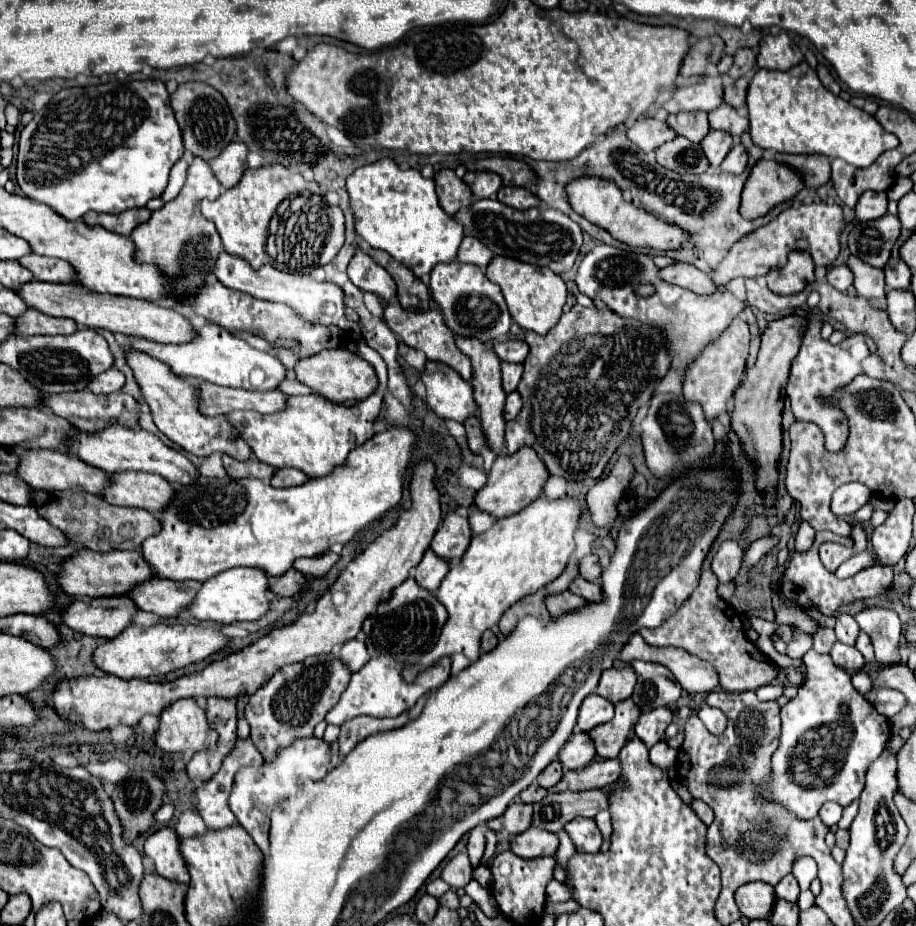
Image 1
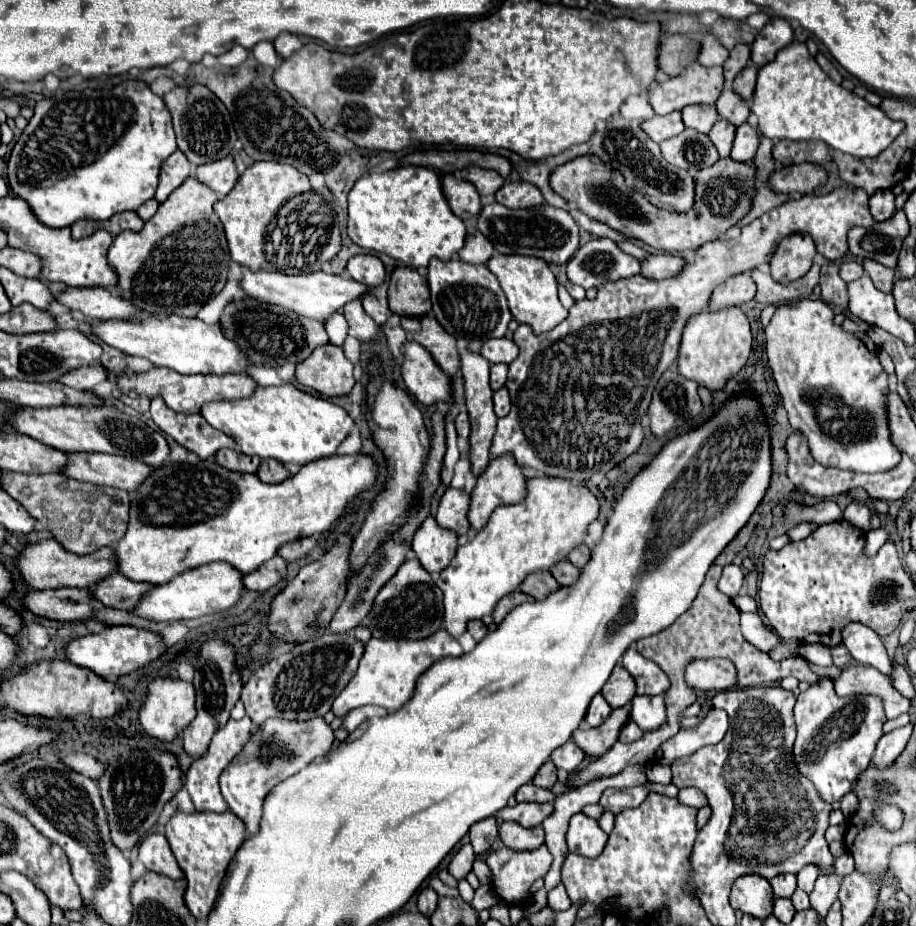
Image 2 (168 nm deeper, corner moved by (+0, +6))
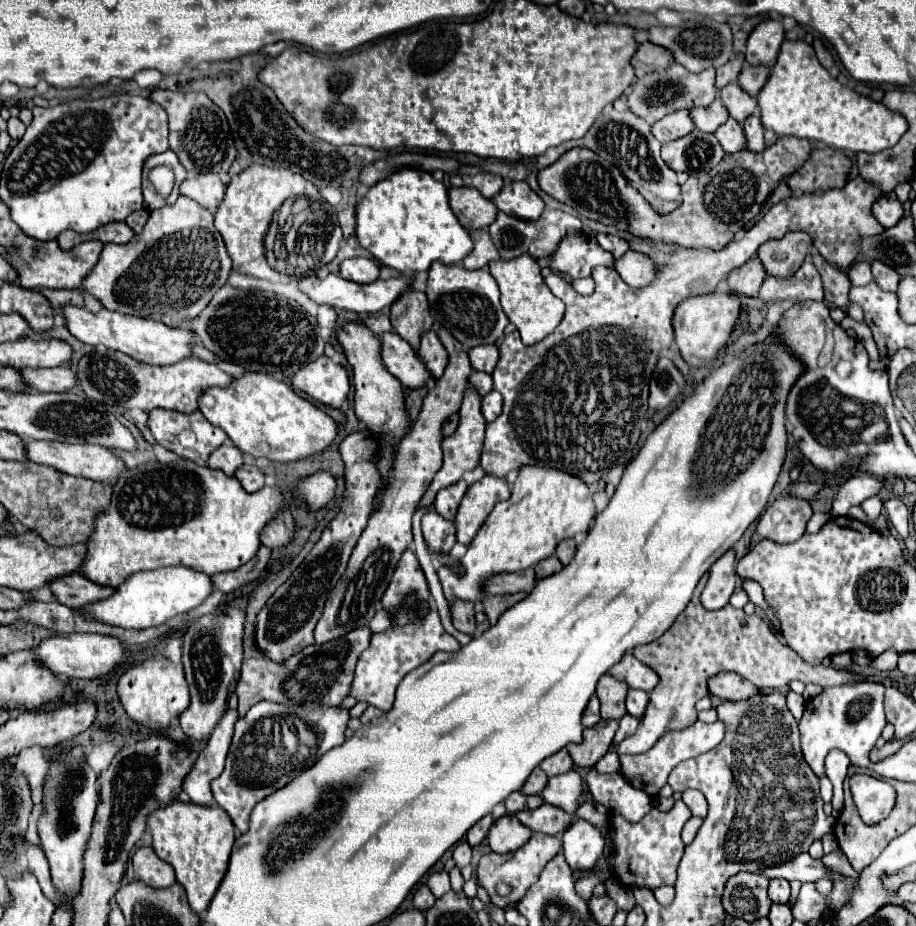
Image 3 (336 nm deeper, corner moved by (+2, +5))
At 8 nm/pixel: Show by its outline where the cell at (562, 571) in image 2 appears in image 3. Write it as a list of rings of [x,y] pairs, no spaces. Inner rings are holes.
[[[549,556],[549,558],[541,560],[541,562],[535,566],[535,574],[537,574],[537,578],[541,580],[541,578],[547,578],[547,576],[557,574],[561,568],[563,568],[563,564],[557,560],[557,556]]]

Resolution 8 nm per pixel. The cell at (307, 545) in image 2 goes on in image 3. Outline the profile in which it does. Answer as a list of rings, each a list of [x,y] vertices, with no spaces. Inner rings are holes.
[[[285,508],[283,514],[279,514],[263,532],[261,532],[261,542],[263,546],[273,548],[283,548],[287,544],[293,542],[295,536],[295,520],[289,514],[289,510]]]

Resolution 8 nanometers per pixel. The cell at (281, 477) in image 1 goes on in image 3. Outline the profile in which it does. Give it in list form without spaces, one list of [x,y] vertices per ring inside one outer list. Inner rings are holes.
[[[253,464],[253,466],[241,466],[241,470],[237,470],[235,478],[241,482],[241,486],[247,490],[247,492],[257,492],[265,486],[265,474]]]

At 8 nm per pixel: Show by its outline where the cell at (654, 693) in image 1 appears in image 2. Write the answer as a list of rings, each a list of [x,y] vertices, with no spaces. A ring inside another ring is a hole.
[[[629,647],[621,663],[635,679],[637,695],[663,695],[667,691],[667,685],[669,685],[667,675],[659,669],[659,665],[639,655],[639,651]]]

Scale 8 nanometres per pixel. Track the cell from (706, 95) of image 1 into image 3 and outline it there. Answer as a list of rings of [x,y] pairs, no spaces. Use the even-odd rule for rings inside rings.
[[[673,64],[667,70],[657,70],[651,72],[643,78],[639,78],[633,88],[629,90],[629,108],[637,116],[645,118],[649,124],[661,120],[665,114],[677,110],[677,108],[695,108],[695,106],[709,106],[717,96],[715,88],[715,68],[703,70],[699,74],[693,74],[685,70],[681,64]]]

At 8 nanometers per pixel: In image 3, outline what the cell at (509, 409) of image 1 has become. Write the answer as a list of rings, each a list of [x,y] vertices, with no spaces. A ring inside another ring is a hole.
[[[491,390],[487,396],[483,396],[483,416],[487,422],[493,422],[503,408],[503,398],[497,390]]]

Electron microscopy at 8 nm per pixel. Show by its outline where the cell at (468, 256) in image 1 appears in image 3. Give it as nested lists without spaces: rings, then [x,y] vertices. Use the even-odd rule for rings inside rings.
[[[473,230],[471,232],[471,238],[473,238],[473,250],[471,254],[467,254],[467,258],[463,258],[463,266],[467,270],[479,270],[483,266],[487,266],[491,260],[497,260],[499,258],[499,252],[495,248],[495,244],[491,242],[487,230]]]

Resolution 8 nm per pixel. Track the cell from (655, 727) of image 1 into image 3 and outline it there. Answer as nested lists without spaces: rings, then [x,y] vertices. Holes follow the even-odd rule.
[[[629,690],[627,694],[627,712],[631,716],[635,716],[637,720],[643,718],[645,714],[645,706],[649,704],[649,694],[643,690]]]

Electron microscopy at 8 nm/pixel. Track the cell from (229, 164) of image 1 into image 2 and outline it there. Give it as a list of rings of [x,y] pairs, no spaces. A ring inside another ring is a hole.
[[[233,157],[213,161],[211,165],[199,165],[195,171],[195,179],[213,189],[219,197],[225,197],[231,191],[231,187],[237,183],[237,177]]]

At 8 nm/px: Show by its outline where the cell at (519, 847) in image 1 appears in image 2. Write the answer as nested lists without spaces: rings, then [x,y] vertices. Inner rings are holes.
[[[503,821],[499,825],[499,839],[505,847],[515,851],[531,851],[545,843],[545,831],[543,827],[525,829],[515,821]]]

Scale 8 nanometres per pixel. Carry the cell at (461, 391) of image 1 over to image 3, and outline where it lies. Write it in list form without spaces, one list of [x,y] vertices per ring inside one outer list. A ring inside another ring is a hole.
[[[385,332],[381,340],[381,356],[387,366],[387,370],[405,386],[411,390],[419,390],[427,386],[433,376],[429,376],[427,366],[419,360],[419,356],[413,352],[409,342],[405,342],[395,332]]]

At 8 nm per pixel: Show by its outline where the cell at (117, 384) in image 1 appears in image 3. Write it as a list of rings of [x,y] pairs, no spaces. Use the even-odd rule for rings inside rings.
[[[67,366],[45,370],[21,370],[25,382],[39,392],[65,392],[77,384],[77,374]]]

